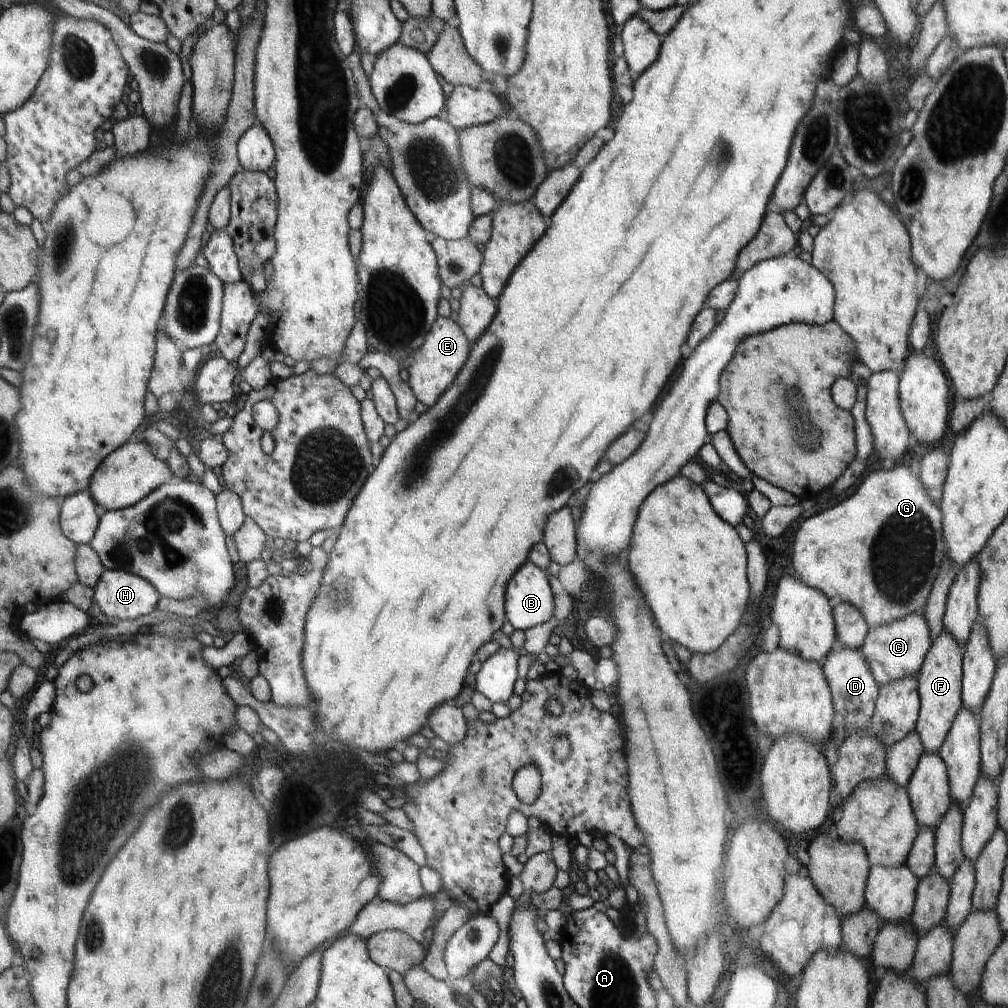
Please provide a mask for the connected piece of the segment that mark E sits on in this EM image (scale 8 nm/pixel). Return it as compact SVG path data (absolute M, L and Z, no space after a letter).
M439 316L425 338L425 344L416 353L410 354L410 357L404 358L400 362L402 367L407 367L409 372L408 386L410 386L416 400L428 408L436 405L442 393L456 380L458 372L466 364L469 352L468 336L461 329L461 325L450 317Z

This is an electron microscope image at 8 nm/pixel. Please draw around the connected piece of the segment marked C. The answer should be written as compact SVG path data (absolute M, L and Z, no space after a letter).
M918 612L906 614L906 618L898 618L898 622L870 628L860 650L865 655L866 662L872 667L877 681L884 686L888 682L898 682L898 678L917 676L932 648L932 640L932 627L924 612Z

